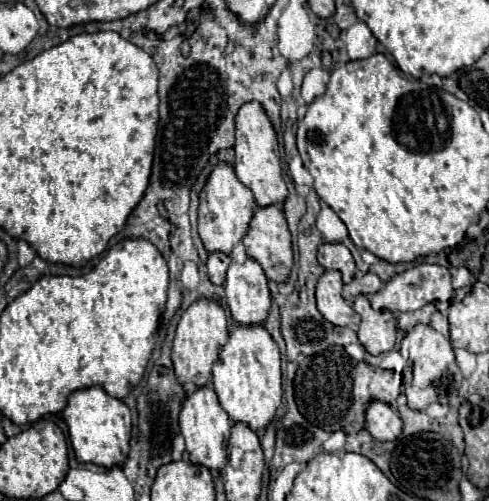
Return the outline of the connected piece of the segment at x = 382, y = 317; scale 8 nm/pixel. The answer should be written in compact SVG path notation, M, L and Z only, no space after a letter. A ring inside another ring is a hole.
M357 295L353 309L359 313L359 341L371 355L391 351L397 337L397 323L391 311L375 311L365 295Z

